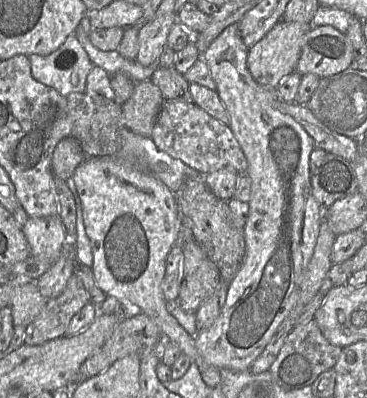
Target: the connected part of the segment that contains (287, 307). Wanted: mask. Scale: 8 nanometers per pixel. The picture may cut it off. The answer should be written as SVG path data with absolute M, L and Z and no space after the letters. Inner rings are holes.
M234 23L203 48L201 56L228 112L229 128L247 159L245 173L251 179L251 196L244 226L246 250L243 262L228 286L220 315L210 327L197 332L195 343L208 364L236 371L250 369L294 307L302 276L314 252L320 223L325 219L325 209L314 197L310 179L310 154L315 148L314 140L291 116L275 108L275 102L279 100L277 90L262 86L253 79L247 68L247 54L248 48L240 36L238 23Z

